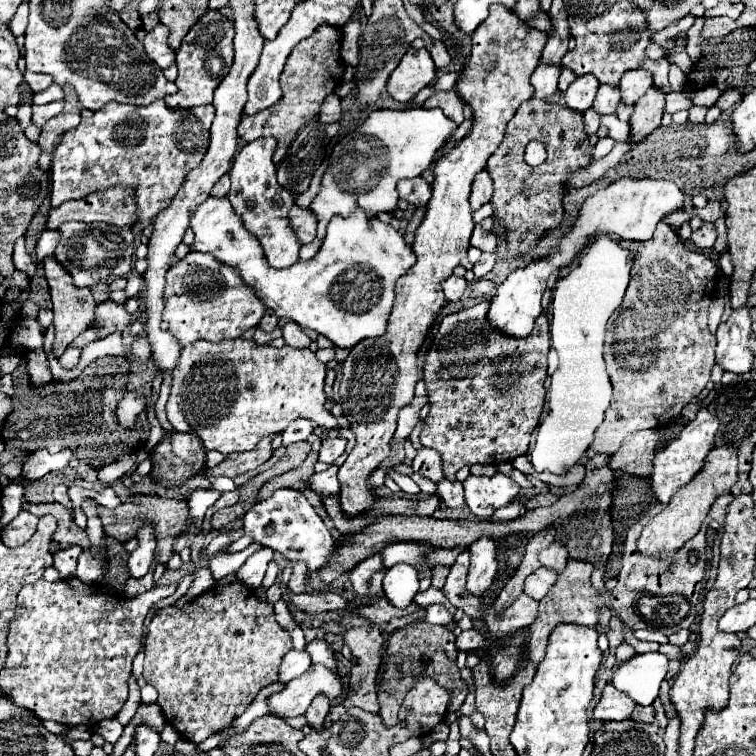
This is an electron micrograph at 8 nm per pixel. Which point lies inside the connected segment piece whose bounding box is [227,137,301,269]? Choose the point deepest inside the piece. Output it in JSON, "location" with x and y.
{"location":[255,195]}

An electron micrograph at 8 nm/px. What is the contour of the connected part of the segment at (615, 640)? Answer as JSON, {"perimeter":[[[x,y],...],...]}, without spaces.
{"perimeter":[[[611,609],[611,619],[610,619],[610,630],[606,634],[609,640],[609,652],[611,654],[615,654],[615,649],[624,641],[624,632],[621,629],[621,622],[617,619],[617,615],[615,615],[615,611]]]}

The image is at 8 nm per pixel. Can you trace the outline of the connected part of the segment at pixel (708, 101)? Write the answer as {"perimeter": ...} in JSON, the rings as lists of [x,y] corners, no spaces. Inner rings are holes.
{"perimeter":[[[707,85],[707,87],[703,87],[703,89],[699,89],[699,91],[695,91],[695,95],[693,95],[693,105],[705,105],[705,107],[711,107],[715,101],[717,101],[717,97],[719,97],[721,93],[719,93],[719,89],[715,87],[715,85]]]}

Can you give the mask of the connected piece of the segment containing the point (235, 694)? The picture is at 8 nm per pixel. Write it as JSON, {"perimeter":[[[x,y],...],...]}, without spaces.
{"perimeter":[[[235,581],[235,583],[229,583],[229,585],[215,585],[213,589],[205,591],[203,595],[195,597],[193,601],[189,601],[185,607],[181,609],[175,609],[175,607],[165,607],[161,609],[149,623],[149,633],[147,633],[147,639],[145,639],[145,669],[143,669],[143,679],[153,685],[157,691],[159,691],[159,699],[157,699],[157,705],[161,707],[165,719],[169,725],[173,725],[179,735],[191,743],[201,743],[203,739],[207,739],[209,735],[217,733],[217,731],[223,731],[225,727],[229,727],[249,705],[251,701],[255,699],[255,695],[277,681],[277,671],[279,671],[279,663],[281,663],[281,657],[291,649],[291,637],[287,635],[287,631],[283,631],[283,627],[279,627],[279,623],[275,621],[275,615],[273,615],[273,605],[269,605],[267,601],[259,601],[253,591],[249,591],[247,587],[243,587],[243,583]]]}

